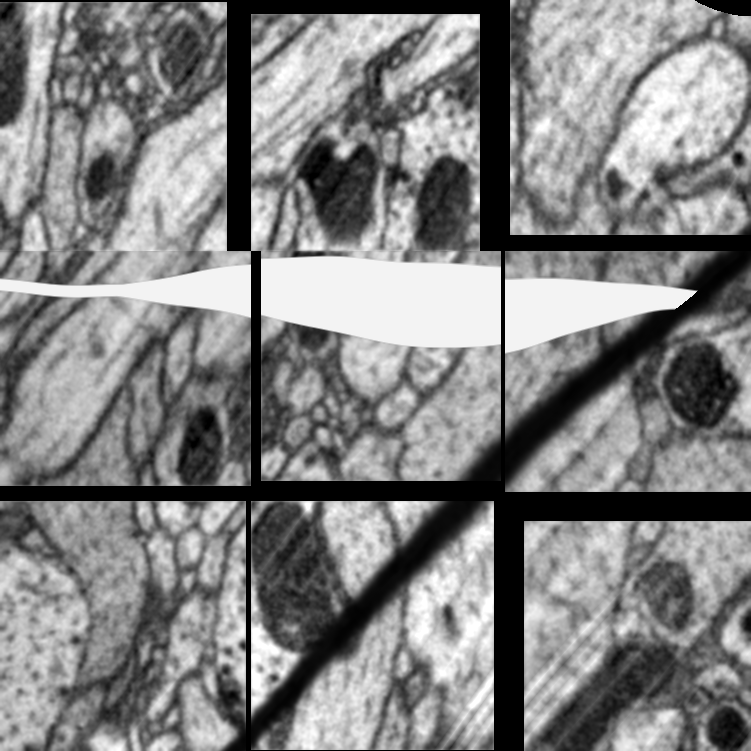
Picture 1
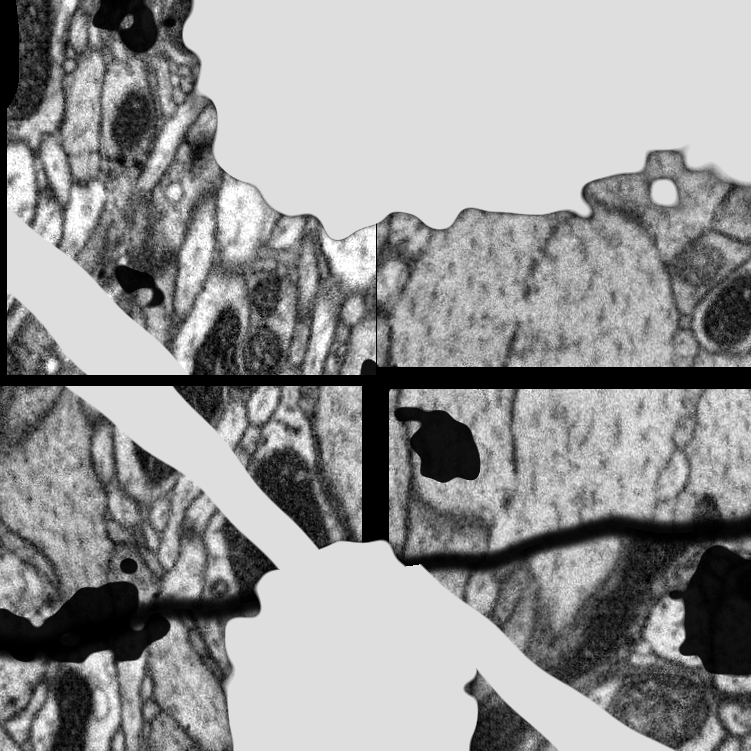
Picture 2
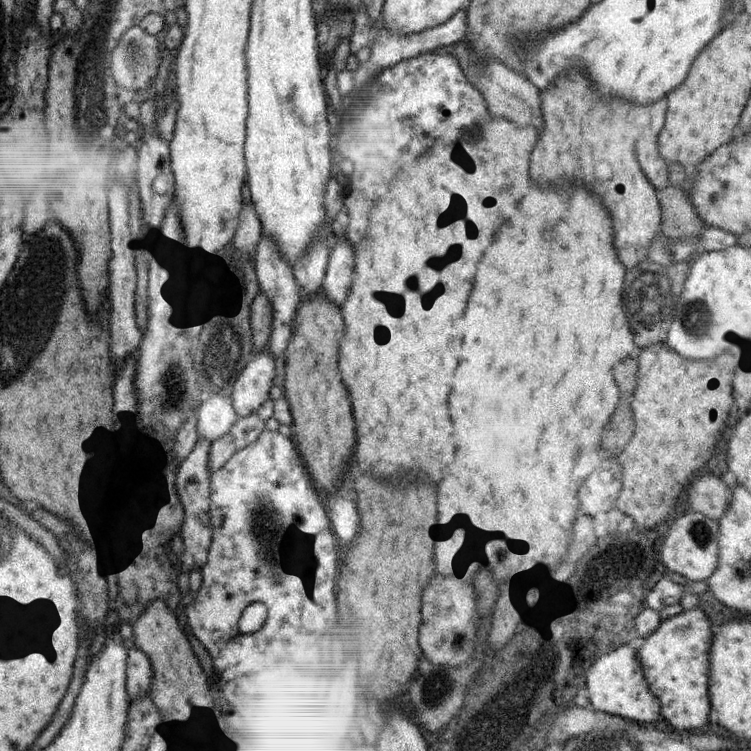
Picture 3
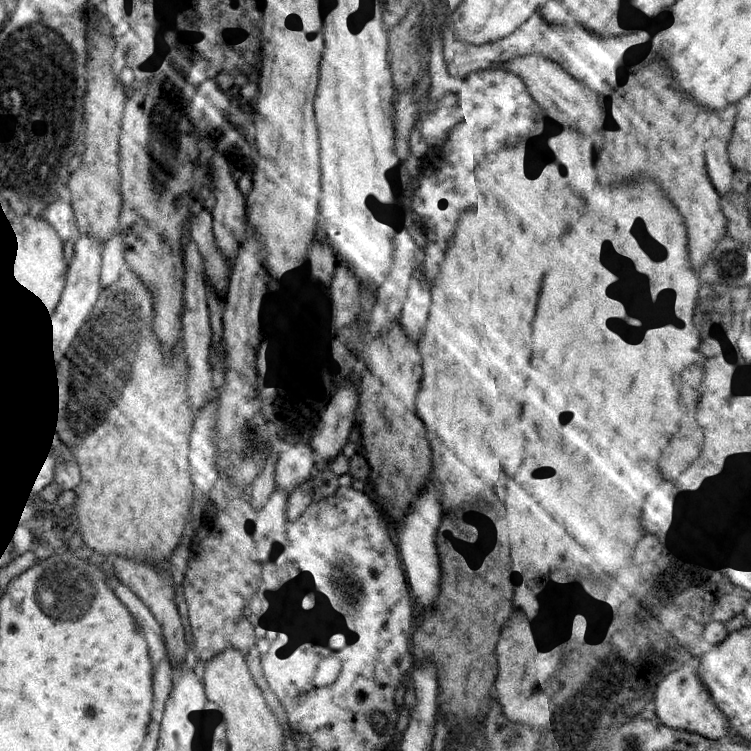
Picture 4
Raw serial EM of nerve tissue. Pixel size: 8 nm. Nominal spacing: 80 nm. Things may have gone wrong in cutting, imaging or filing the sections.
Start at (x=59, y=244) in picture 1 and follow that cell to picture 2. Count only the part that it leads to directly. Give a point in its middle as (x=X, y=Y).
(x=79, y=135)

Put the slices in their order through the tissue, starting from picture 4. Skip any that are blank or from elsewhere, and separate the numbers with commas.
4, 3, 2, 1

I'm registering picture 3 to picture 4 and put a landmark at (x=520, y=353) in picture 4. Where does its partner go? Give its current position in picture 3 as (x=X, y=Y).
(x=452, y=338)

